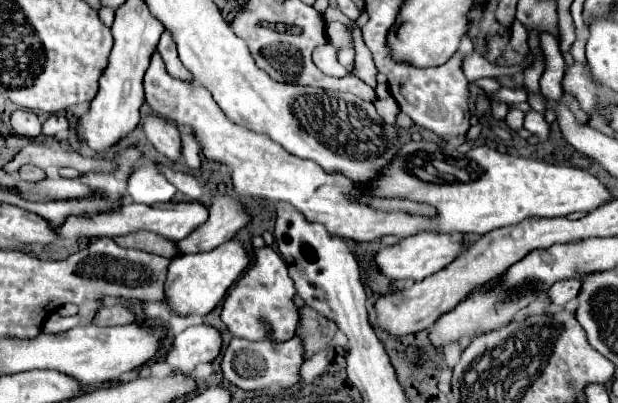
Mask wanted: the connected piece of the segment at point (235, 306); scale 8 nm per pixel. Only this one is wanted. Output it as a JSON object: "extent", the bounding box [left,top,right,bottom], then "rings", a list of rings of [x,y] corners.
{"extent":[221,247,299,341],"rings":[[[263,247],[255,251],[255,259],[249,271],[245,271],[245,275],[237,281],[237,285],[225,299],[221,319],[235,337],[261,341],[265,339],[265,335],[273,335],[273,339],[287,341],[295,335],[299,321],[297,305],[293,303],[295,295],[297,291],[291,277],[287,275],[285,261],[271,247]]]}

